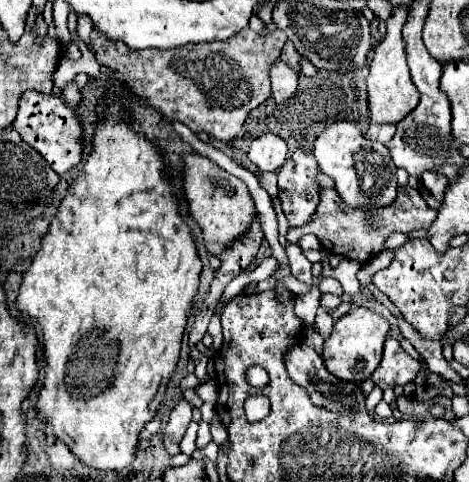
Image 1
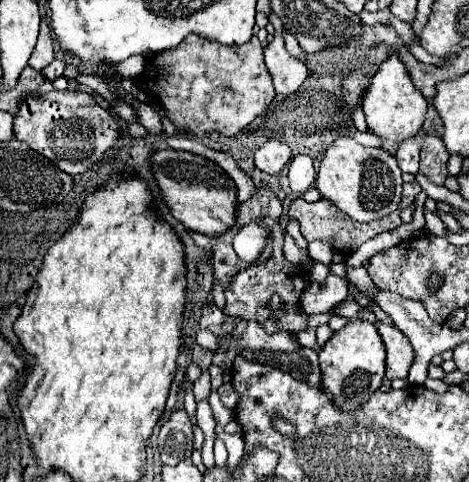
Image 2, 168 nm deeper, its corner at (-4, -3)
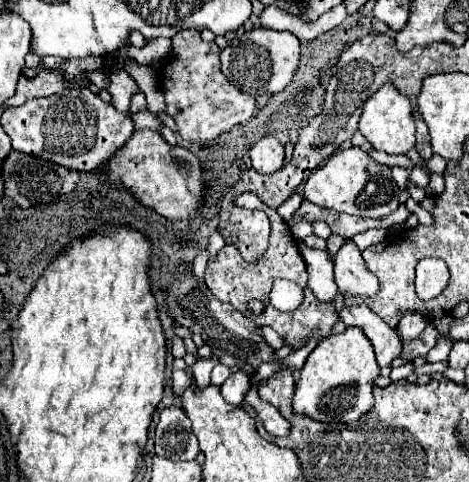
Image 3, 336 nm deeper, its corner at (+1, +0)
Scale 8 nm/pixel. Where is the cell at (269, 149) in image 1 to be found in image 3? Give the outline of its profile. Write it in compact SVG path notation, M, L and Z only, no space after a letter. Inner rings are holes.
M266 136L250 148L250 160L260 174L278 172L284 166L284 146L278 138Z

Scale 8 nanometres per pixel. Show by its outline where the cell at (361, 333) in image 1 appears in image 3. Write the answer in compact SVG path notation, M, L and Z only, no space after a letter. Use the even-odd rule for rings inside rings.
M348 328L344 334L324 338L306 358L296 380L292 412L304 414L316 422L356 422L374 406L374 378L380 374L370 340L358 330Z

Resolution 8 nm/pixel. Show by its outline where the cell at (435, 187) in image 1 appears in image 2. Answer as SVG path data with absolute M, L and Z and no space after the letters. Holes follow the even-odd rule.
M429 135L421 147L421 173L435 185L445 185L449 177L447 171L449 151L443 147L443 141L435 135Z

